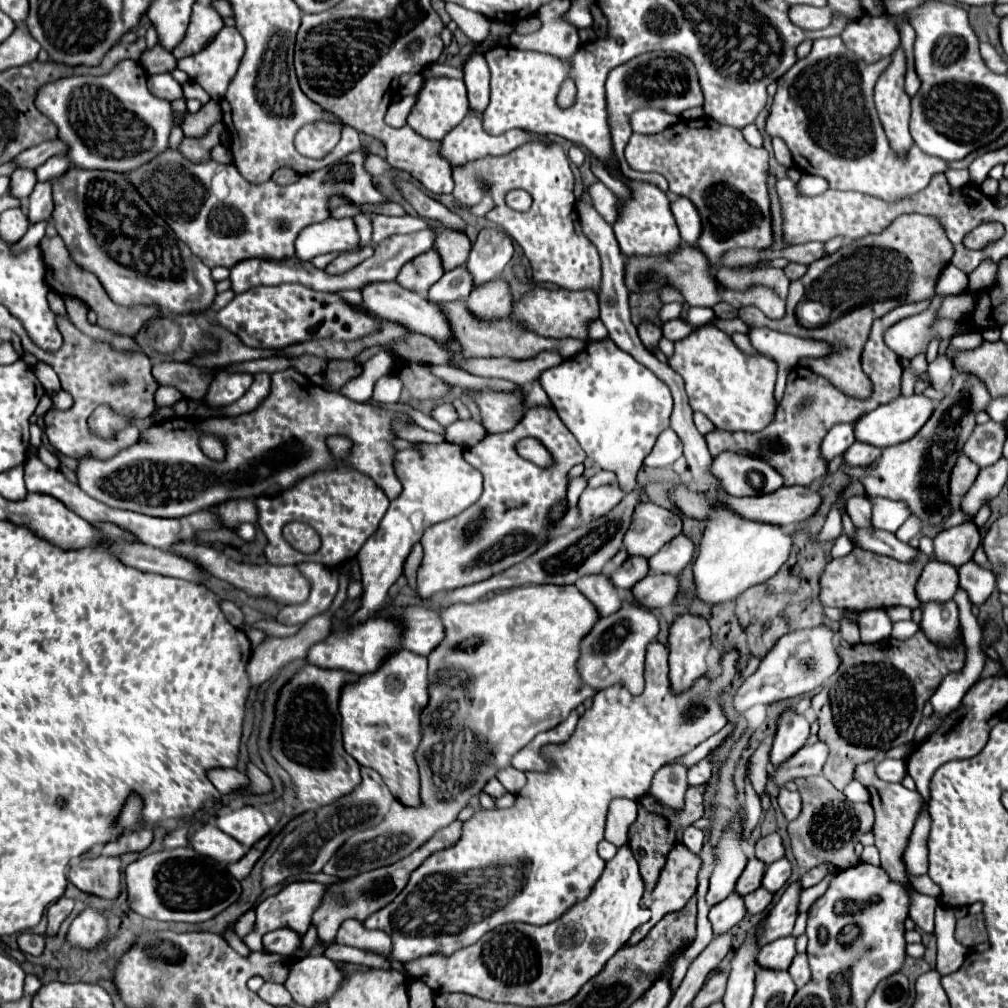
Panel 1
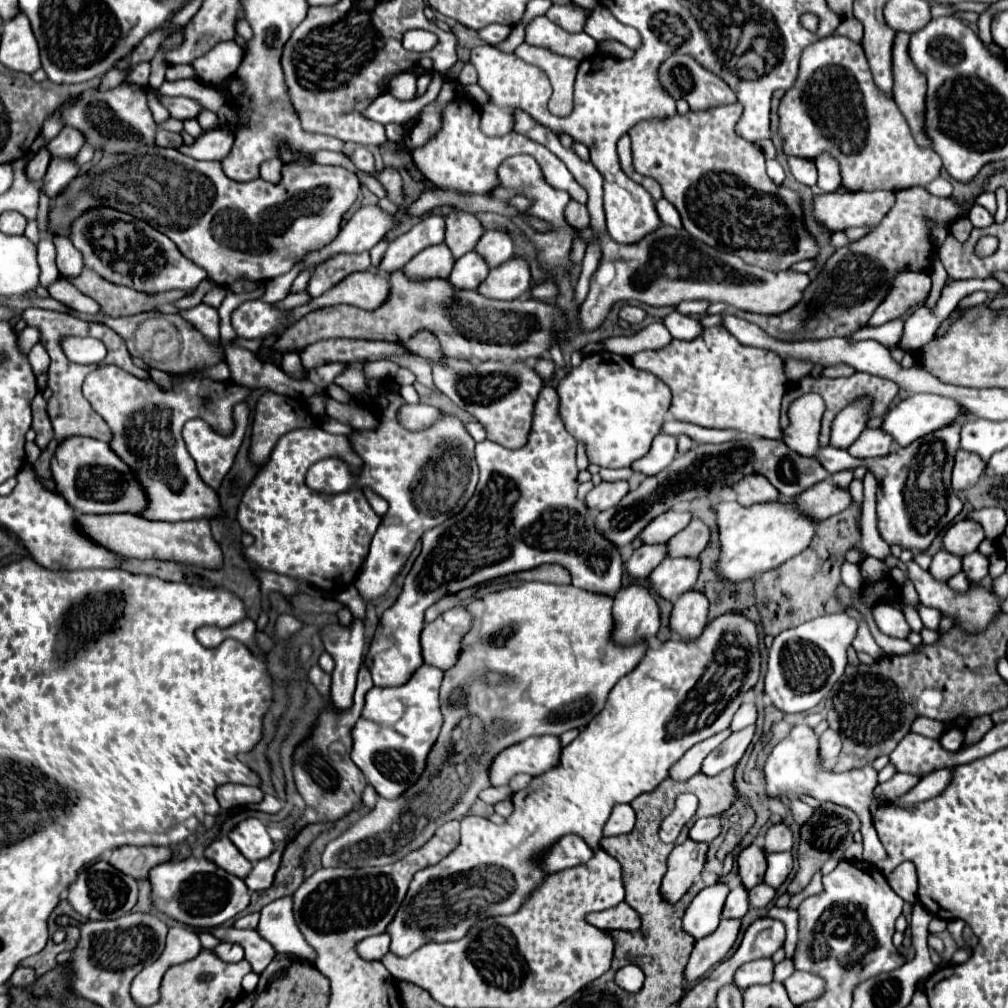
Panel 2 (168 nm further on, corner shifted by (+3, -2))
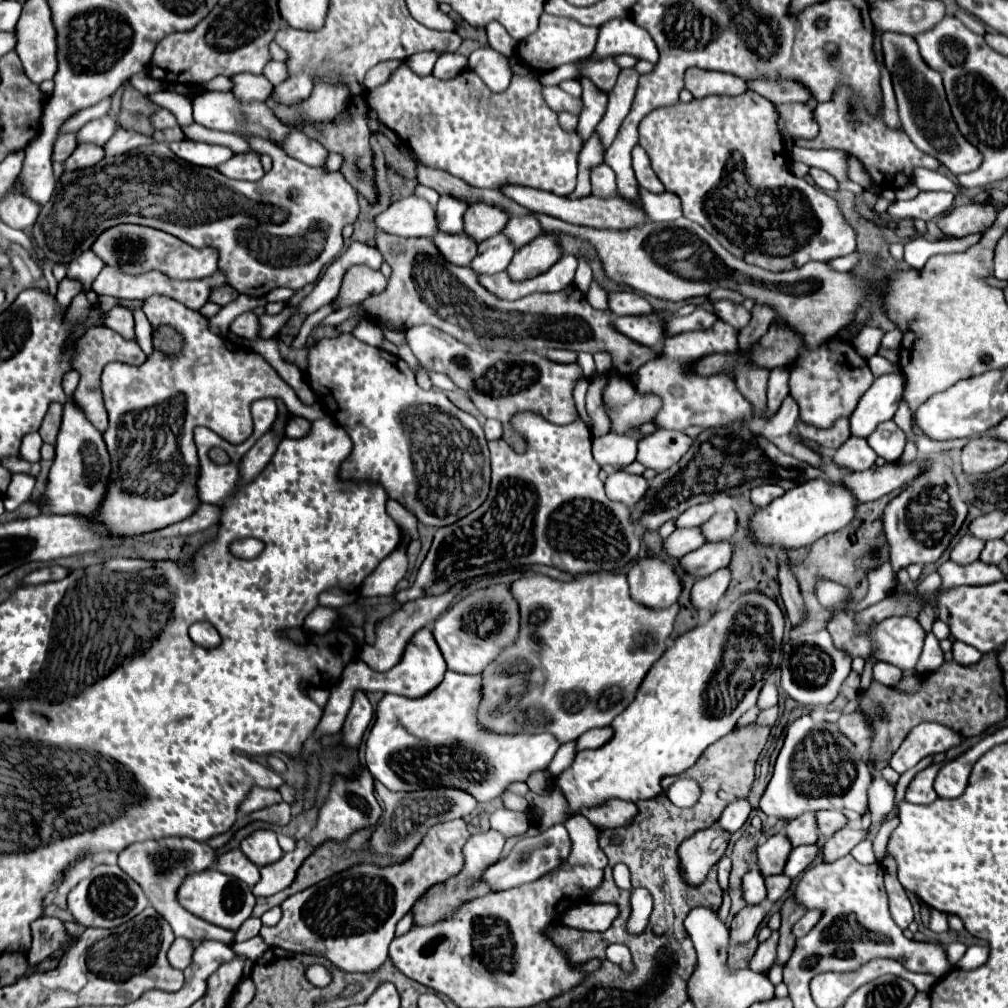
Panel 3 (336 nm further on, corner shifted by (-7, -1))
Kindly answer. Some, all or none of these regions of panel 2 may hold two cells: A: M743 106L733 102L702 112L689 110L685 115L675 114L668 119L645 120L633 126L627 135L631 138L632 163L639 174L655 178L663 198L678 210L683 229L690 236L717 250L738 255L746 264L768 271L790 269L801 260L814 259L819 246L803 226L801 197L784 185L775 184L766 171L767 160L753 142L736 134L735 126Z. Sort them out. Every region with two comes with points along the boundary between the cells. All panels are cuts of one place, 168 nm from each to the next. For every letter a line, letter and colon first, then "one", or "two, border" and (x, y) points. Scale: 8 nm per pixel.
A: one

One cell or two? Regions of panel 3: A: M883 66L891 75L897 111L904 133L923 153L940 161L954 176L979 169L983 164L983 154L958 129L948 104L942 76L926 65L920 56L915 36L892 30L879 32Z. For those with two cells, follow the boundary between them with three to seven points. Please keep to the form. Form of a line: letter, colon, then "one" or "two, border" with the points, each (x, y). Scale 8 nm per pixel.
A: one

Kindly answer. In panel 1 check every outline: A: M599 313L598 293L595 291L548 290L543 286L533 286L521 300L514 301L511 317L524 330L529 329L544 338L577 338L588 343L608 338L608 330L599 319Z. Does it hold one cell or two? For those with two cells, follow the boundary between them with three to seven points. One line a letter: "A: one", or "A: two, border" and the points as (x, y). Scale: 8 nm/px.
A: two, border (598, 319), (594, 319), (587, 326), (587, 339), (589, 341)

